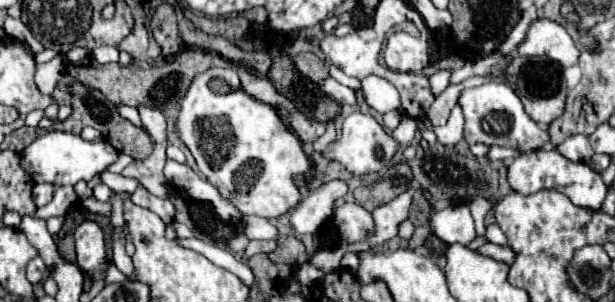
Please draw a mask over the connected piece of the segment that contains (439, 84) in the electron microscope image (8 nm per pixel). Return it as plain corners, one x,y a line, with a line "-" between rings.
441,69
441,71
437,71
435,75
429,77
429,83
431,83
431,89
433,89
435,95
439,95
439,93
445,91
445,87
449,85
449,77
451,77
451,73
453,73
451,69

